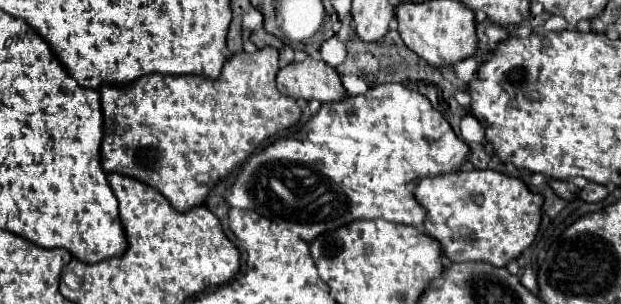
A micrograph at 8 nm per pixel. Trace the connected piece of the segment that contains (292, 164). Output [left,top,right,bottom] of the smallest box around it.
[224,83,468,241]

